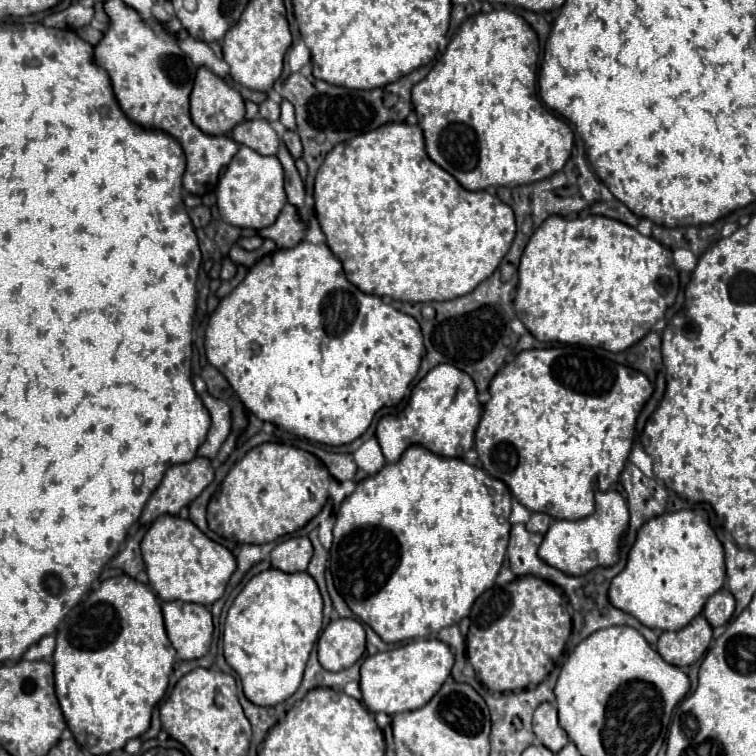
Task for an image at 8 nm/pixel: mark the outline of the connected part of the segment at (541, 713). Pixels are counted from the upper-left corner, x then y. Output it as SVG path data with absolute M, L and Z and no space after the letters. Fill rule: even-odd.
M544 702L534 712L534 734L554 754L568 744L568 734L558 724L558 710L554 702Z

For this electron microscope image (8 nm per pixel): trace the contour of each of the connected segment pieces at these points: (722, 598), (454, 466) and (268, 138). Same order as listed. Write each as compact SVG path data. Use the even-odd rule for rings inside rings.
M718 590L714 596L708 598L706 606L704 606L704 616L710 622L710 626L722 626L728 624L732 614L734 614L734 596L728 590Z
M410 444L408 450L402 454L398 462L388 462L378 474L366 476L356 484L356 490L342 502L336 524L334 524L334 542L330 548L330 572L334 578L334 584L344 598L344 602L350 606L350 610L366 622L384 642L402 642L412 638L428 638L430 634L438 632L440 628L458 624L464 616L470 614L470 608L474 600L488 588L494 586L494 580L500 572L500 566L504 562L508 538L510 538L510 510L512 510L512 496L502 480L490 478L482 468L472 466L464 462L462 458L446 458L430 452L428 448L420 444Z
M262 118L242 122L236 128L232 128L232 138L236 144L246 144L248 148L252 148L264 156L276 154L278 146L280 146L280 136L270 126L270 122L262 120Z

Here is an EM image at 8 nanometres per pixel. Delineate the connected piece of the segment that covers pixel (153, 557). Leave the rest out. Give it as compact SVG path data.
M164 514L156 518L144 534L140 550L150 586L162 600L184 600L212 606L224 594L224 588L236 570L236 558L226 546L210 540L196 528L196 524L192 524L192 520L180 516Z

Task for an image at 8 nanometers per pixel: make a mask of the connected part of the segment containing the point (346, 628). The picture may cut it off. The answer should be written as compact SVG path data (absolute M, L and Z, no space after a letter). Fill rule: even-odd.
M338 618L318 638L318 658L324 668L338 672L350 668L366 650L366 634L358 620Z

